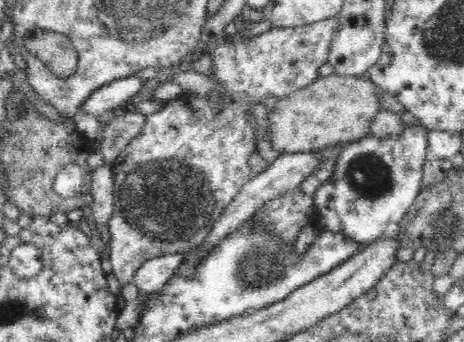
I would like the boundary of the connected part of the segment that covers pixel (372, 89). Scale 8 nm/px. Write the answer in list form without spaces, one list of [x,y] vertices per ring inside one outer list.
[[[335,73],[319,76],[311,85],[277,100],[272,112],[267,115],[270,126],[265,138],[270,139],[279,153],[320,152],[369,135],[371,121],[381,109],[377,87],[366,76]]]

